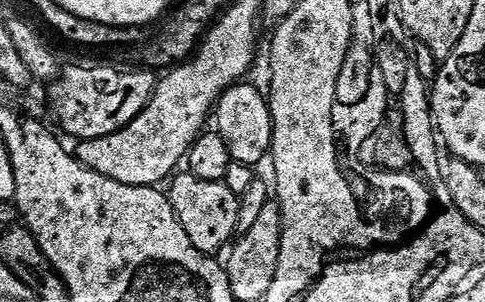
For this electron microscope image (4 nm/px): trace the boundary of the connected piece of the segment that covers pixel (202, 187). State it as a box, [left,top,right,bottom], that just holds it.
[167,170,241,254]

